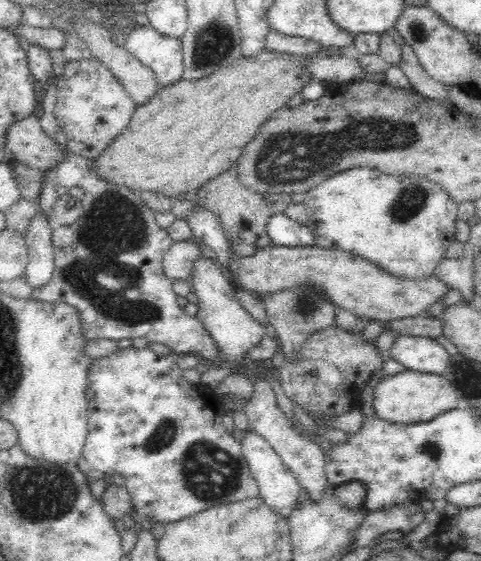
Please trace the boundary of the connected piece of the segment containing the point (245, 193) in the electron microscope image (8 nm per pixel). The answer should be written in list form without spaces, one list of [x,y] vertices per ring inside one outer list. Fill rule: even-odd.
[[[231,170],[223,171],[208,180],[197,191],[199,192],[199,197],[196,199],[197,203],[208,208],[219,217],[225,236],[232,245],[232,250],[241,257],[251,256],[257,250],[272,245],[267,236],[267,221],[272,214],[284,212],[289,203],[292,202],[290,195],[285,193],[263,194],[246,189],[237,178],[237,173],[233,173]]]

